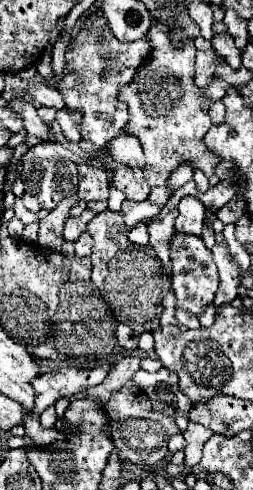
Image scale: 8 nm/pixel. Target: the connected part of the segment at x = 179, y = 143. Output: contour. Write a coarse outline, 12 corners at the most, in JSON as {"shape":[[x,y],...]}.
{"shape":[[153,22],[139,76],[119,90],[123,130],[149,186],[181,164],[209,178],[205,102],[229,84],[193,82],[193,38]]}

